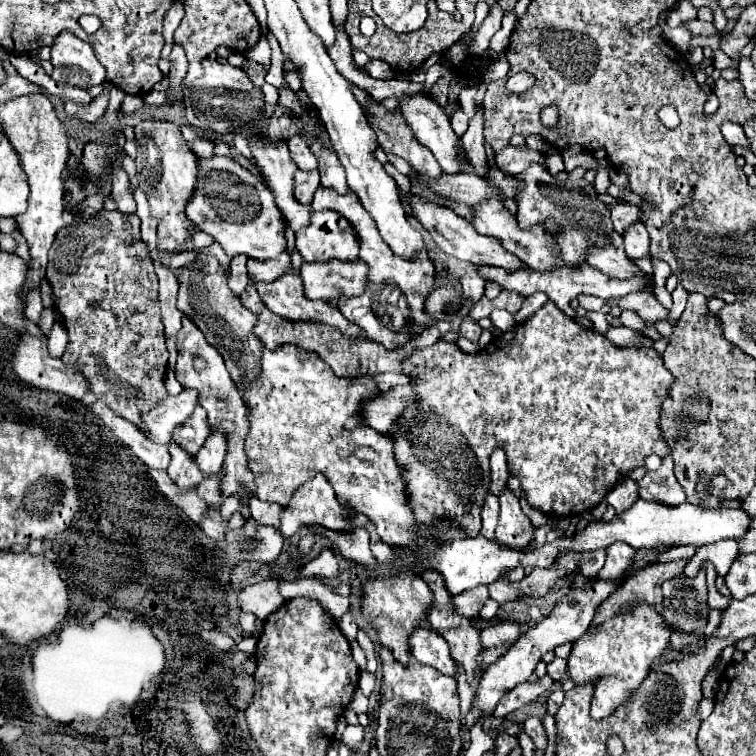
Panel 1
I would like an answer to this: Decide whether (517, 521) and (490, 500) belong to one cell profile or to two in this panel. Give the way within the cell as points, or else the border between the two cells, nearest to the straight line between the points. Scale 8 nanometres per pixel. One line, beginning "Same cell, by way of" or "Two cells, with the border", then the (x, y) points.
Two cells, with the border (494, 540), (494, 533), (498, 524), (500, 514), (500, 504), (498, 501), (498, 497)

